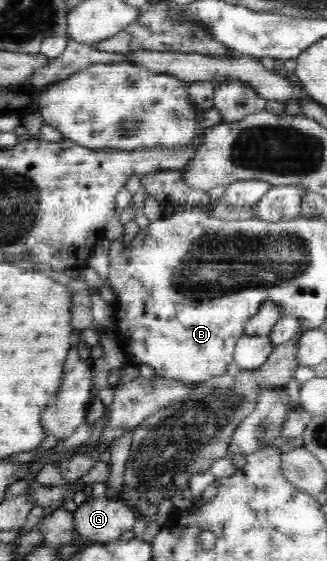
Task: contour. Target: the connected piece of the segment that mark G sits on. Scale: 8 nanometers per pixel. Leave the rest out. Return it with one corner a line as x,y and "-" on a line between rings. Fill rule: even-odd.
120,496
113,499
100,497
98,499
88,498
85,503
77,506
73,512
73,523
75,524
75,531
86,542
107,543
120,539
120,536
126,530
134,528
134,522
139,518
138,510
134,509
132,505
128,505
126,501
120,499

